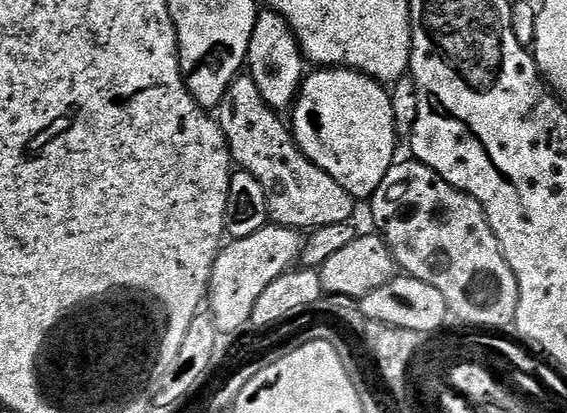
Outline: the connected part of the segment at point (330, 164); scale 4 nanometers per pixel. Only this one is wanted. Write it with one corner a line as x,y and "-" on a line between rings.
318,67
310,72
305,74
292,106
294,142
316,167
328,171
348,195
369,199
396,164
394,152
400,135
392,115
390,89
357,69

